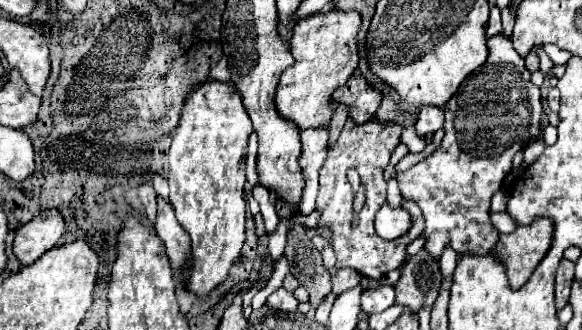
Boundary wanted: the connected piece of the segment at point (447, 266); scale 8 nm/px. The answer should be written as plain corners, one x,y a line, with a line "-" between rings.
444,250
444,254
440,256
440,270
442,270
442,276
444,278
450,278
454,268
456,268
456,262
458,262
458,254
454,250

